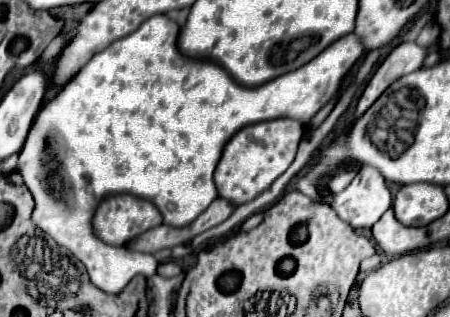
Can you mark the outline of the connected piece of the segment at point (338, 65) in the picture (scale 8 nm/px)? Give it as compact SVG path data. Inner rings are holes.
M154 16L130 36L110 44L106 52L98 52L54 100L36 112L18 158L18 172L24 176L24 182L36 200L32 220L60 246L70 248L86 266L90 280L108 294L120 294L134 276L130 276L128 250L108 246L92 232L90 220L94 208L106 194L134 194L150 200L162 212L164 224L168 226L184 228L192 224L218 196L212 174L226 142L240 128L272 118L286 116L308 124L310 116L334 96L344 76L350 74L364 52L360 40L354 34L348 34L330 44L322 54L310 60L310 64L286 72L286 76L278 76L262 86L246 88L234 82L220 64L210 62L208 58L194 60L184 56L178 50L178 34L180 26L174 20L168 16Z

